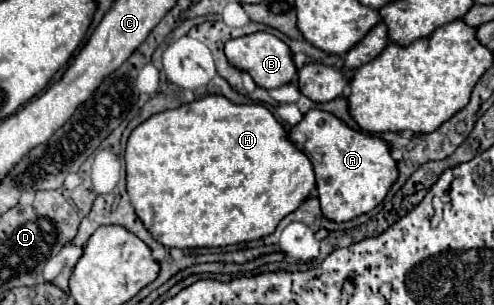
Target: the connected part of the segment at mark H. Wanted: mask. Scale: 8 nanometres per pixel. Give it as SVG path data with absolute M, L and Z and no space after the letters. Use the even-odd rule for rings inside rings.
M208 95L204 99L192 101L188 105L182 105L172 111L162 111L146 119L142 125L138 125L132 135L128 137L126 145L126 185L128 185L128 195L132 197L132 205L136 209L136 215L142 219L144 227L160 241L164 247L226 247L234 243L244 243L252 239L266 237L274 233L278 223L292 211L296 211L316 189L316 177L310 159L290 141L288 131L284 125L262 105L262 103L246 103L246 105L236 105L228 101L224 95Z

